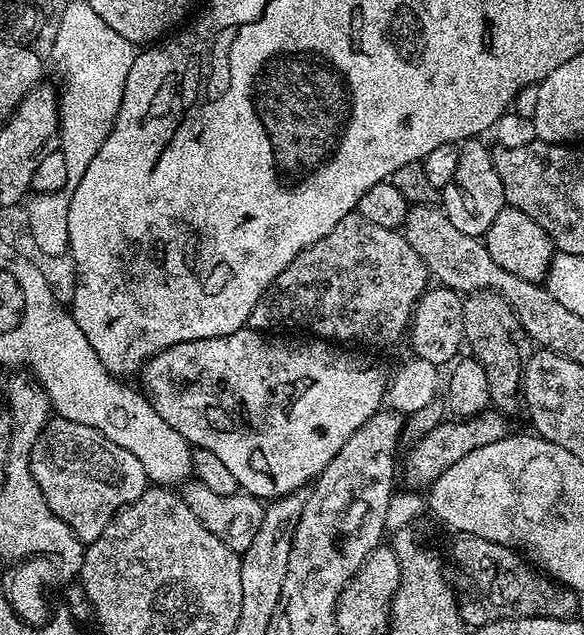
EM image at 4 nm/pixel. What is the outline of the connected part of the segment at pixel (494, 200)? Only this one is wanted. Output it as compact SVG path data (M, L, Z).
M473 138L460 144L458 167L454 169L454 178L442 190L442 207L450 222L454 222L454 227L462 230L462 234L470 234L477 238L483 237L484 232L490 230L490 222L494 222L494 218L498 218L498 214L506 207L502 178L492 161L493 149L487 148L482 141L484 140Z

